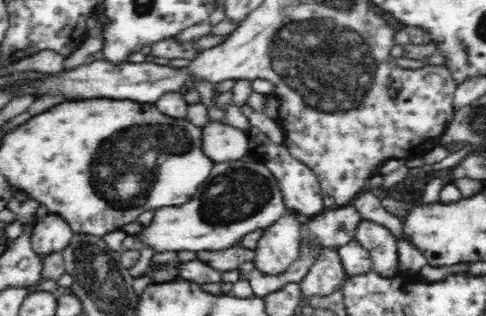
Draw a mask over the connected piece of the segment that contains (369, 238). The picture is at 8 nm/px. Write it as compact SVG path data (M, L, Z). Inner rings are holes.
M361 217L354 230L354 238L371 253L371 269L382 276L393 276L401 269L398 265L397 242L385 225Z

